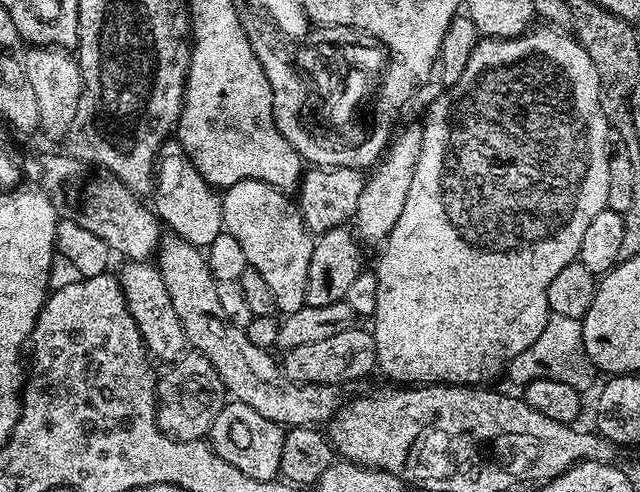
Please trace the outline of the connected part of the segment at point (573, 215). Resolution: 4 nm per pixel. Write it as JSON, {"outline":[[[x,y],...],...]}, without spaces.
{"outline":[[[546,25],[537,27],[528,30],[525,35],[518,35],[516,39],[480,38],[457,81],[432,101],[427,120],[422,120],[421,157],[417,157],[417,169],[413,169],[413,182],[409,184],[401,217],[397,217],[397,225],[393,225],[382,244],[379,264],[373,267],[379,286],[377,309],[373,316],[375,361],[378,370],[396,379],[396,384],[441,383],[474,387],[490,384],[490,379],[497,378],[499,374],[502,376],[508,370],[508,363],[541,337],[549,318],[549,284],[557,273],[561,273],[561,269],[565,269],[565,265],[578,260],[585,229],[589,229],[597,213],[607,210],[609,128],[598,101],[597,71],[589,53],[585,53],[585,49],[571,35],[562,35]]]}

